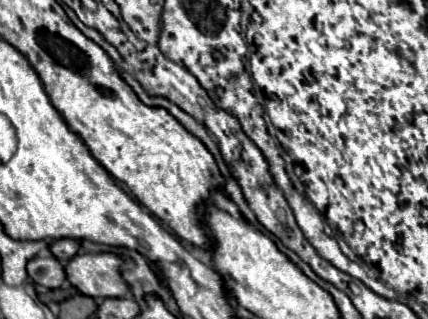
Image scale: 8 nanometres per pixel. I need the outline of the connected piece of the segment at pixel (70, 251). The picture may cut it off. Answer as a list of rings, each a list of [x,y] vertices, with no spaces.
[[[58,239],[50,245],[50,251],[52,255],[60,261],[60,263],[66,263],[68,259],[72,259],[76,253],[78,253],[80,245],[74,241],[74,239]]]

